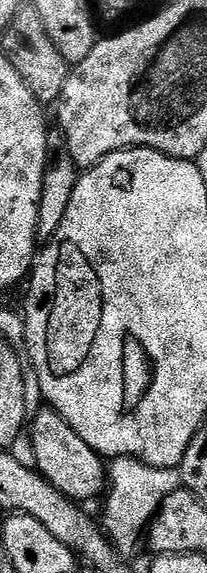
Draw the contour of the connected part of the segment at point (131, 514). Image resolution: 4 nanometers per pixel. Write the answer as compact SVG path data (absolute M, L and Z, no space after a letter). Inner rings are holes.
M118 457L108 466L107 481L107 492L103 497L103 529L109 540L117 546L118 553L128 555L136 551L140 541L142 544L149 522L161 510L163 499L167 499L167 495L171 495L176 489L182 488L181 474L177 469L144 465L136 457Z

